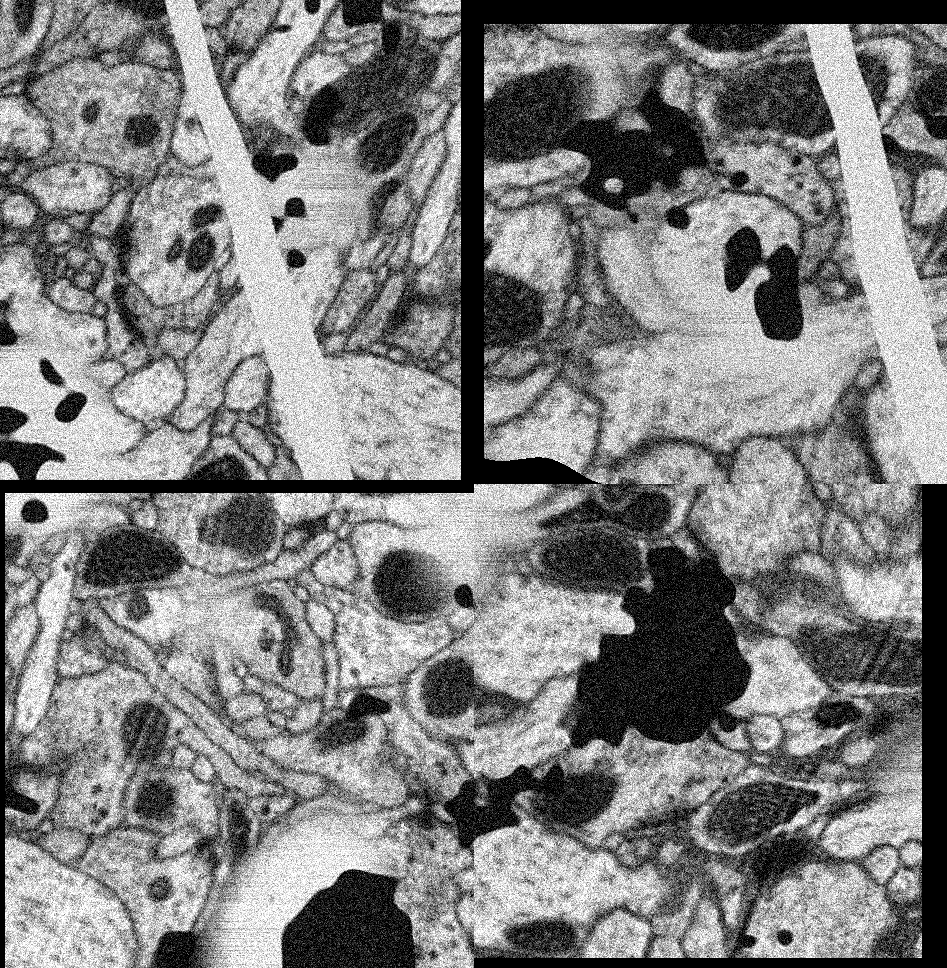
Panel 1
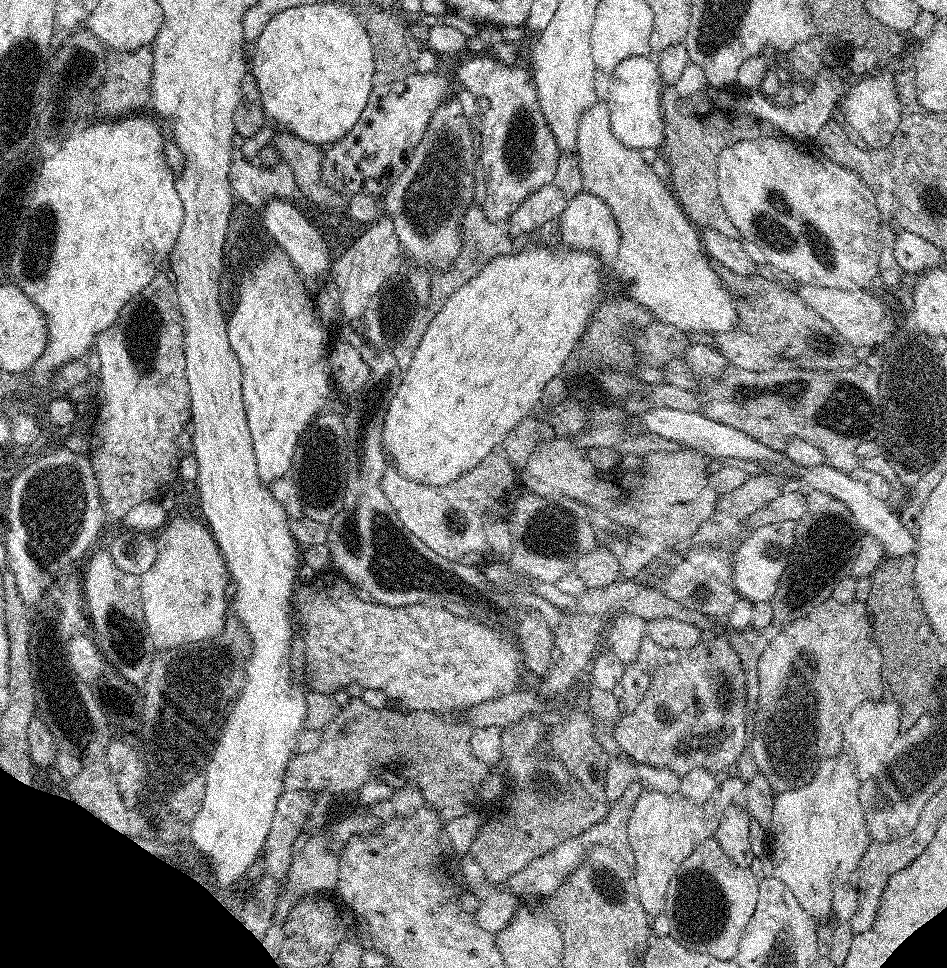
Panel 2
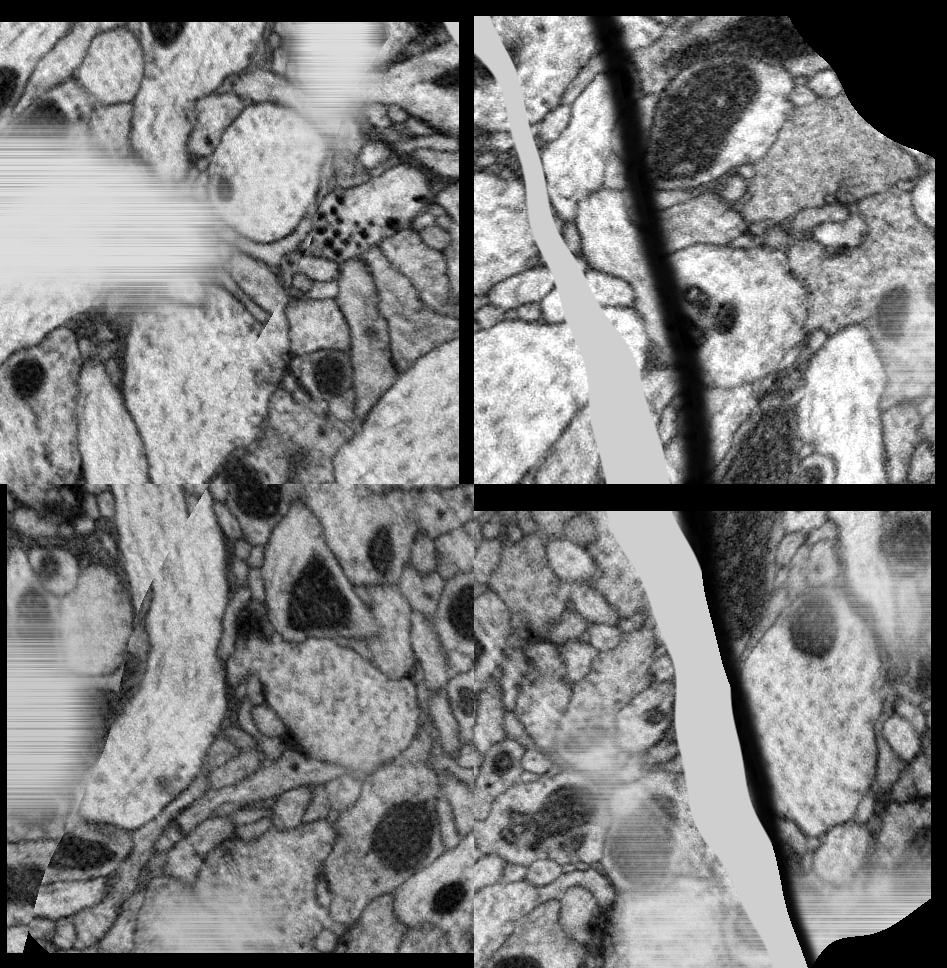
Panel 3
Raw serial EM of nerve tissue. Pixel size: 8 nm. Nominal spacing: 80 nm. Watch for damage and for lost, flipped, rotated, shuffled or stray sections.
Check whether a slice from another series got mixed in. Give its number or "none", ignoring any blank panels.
none

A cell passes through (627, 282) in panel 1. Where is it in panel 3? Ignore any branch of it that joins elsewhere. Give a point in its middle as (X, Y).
(215, 113)

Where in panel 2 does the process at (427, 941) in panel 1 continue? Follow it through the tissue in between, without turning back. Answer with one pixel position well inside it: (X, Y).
(395, 747)

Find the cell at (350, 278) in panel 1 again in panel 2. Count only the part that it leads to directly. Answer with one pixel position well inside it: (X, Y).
(661, 342)

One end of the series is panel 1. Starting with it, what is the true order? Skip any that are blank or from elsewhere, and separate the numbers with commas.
1, 2, 3

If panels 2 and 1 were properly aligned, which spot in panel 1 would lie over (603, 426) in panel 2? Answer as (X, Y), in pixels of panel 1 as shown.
(36, 772)

